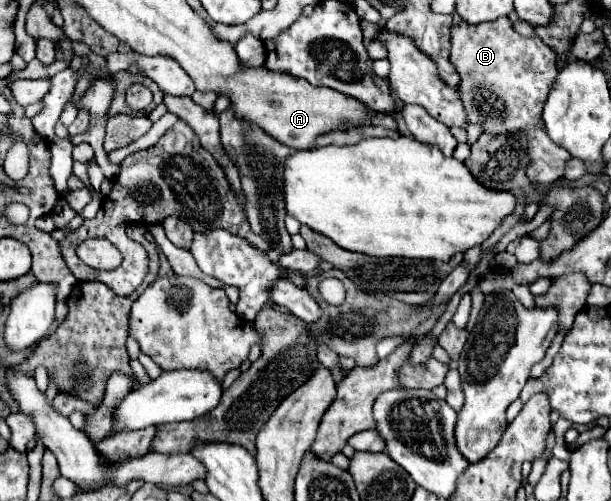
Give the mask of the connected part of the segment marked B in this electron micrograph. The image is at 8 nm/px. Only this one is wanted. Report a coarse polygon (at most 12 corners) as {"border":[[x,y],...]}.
{"border":[[508,18],[452,26],[468,124],[526,132],[532,184],[572,158],[542,124],[556,52]]}

